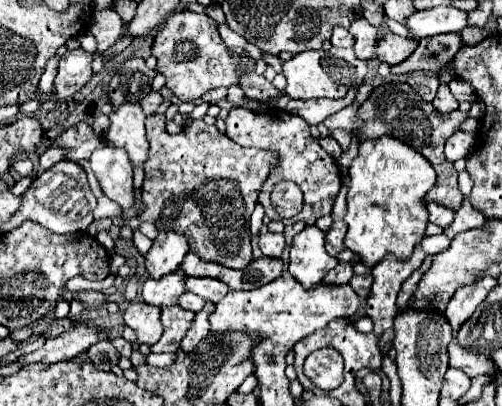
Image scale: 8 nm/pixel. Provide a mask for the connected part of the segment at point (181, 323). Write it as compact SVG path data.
M173 305L173 307L165 307L161 309L161 321L165 327L163 337L151 347L153 353L163 353L163 351L179 351L181 339L187 333L187 329L191 327L191 319L195 317L195 313L191 311L183 311L181 307Z

